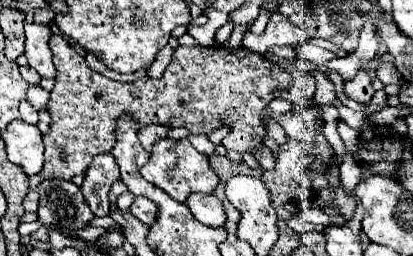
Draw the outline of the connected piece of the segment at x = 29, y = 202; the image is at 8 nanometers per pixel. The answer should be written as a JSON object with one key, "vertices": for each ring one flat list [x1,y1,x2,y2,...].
{"vertices":[[54,35,50,39,50,49,54,53,54,65,56,65,56,83,54,89,50,91,50,101,48,109,52,115,52,125,50,133,44,135,44,167,40,173,30,175,30,191,24,199,24,209,36,213,38,209,38,183,48,179,48,177,58,177,58,179,72,179,74,175,80,175,88,169,92,159,100,153,110,153,114,145,114,119,122,115,124,111,134,113,142,125,148,123,160,123,160,125,170,125,170,127,186,127,190,133,212,133,220,125,232,125,232,135,224,137,224,147,228,151,244,153,248,149,254,149,254,145,260,143,260,135,264,135,264,125,260,121,262,109,274,99,274,89,286,89,292,81,288,73,278,69,274,63,270,63,264,55,258,55,250,49,238,47,238,49,228,49,228,47,176,47,170,65,166,67,166,79,138,79,134,83,122,83,122,81,112,81,96,71,92,71,84,57,62,37]]}

